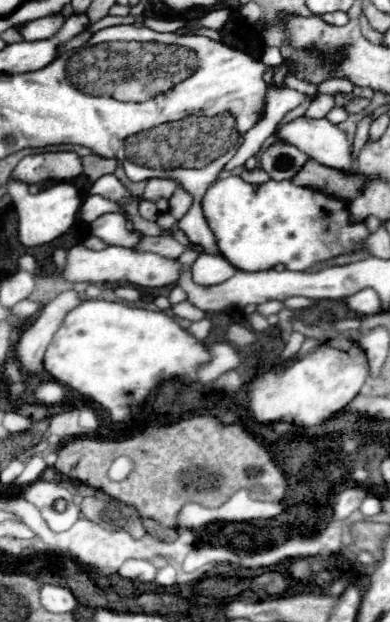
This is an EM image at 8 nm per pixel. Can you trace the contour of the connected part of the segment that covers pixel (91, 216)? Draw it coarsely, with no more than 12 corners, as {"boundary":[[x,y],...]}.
{"boundary":[[90,195],[80,207],[80,219],[92,223],[100,215],[120,211],[114,201]]}

